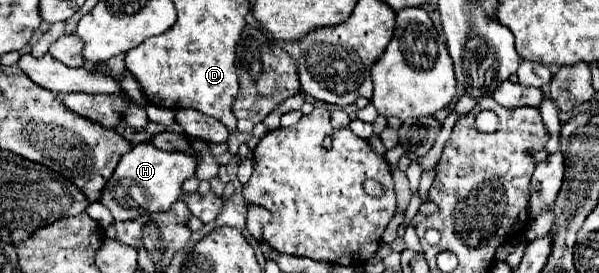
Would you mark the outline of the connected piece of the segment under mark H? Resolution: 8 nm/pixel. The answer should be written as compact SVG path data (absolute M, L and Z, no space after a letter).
M149 143L135 145L129 153L125 153L107 181L101 193L101 205L105 205L115 221L135 219L143 213L167 211L175 201L179 201L183 189L183 181L195 177L195 157L183 151L161 151Z

